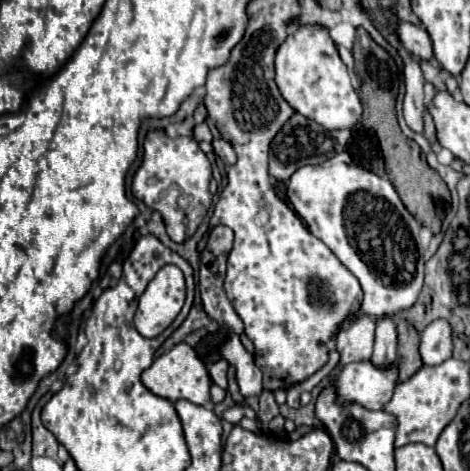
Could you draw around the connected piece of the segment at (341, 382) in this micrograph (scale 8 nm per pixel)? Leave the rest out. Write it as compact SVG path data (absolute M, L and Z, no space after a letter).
M369 361L349 363L343 367L337 379L333 381L337 401L341 405L357 403L369 411L383 409L391 399L397 385L397 365L387 369L375 369Z

